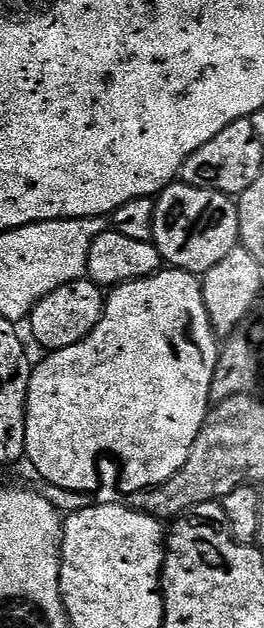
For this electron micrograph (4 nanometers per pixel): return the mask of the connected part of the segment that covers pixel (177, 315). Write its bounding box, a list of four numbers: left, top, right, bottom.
[25,267,221,493]

